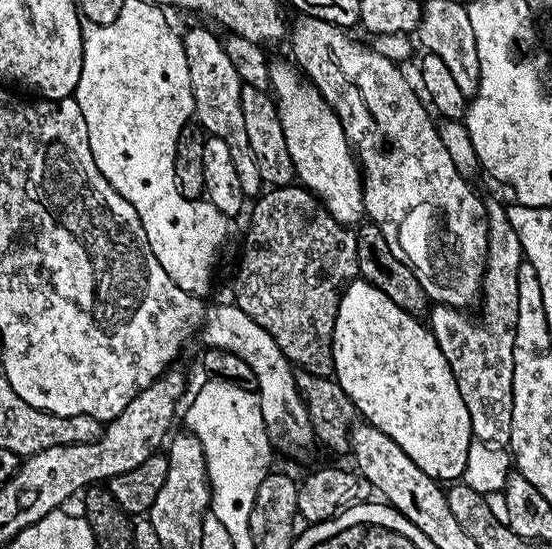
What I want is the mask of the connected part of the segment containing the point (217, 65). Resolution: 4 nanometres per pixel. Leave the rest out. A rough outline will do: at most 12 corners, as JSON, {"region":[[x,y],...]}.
{"region":[[220,35],[181,37],[194,121],[229,147],[241,192],[265,183],[241,113],[245,83]]}

